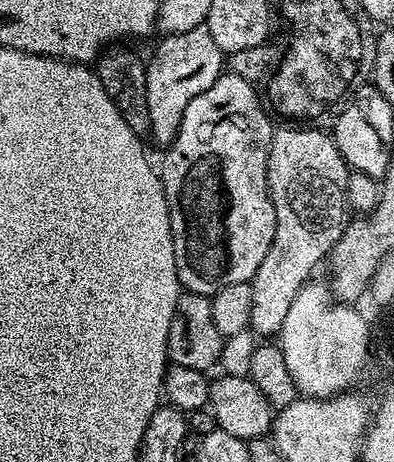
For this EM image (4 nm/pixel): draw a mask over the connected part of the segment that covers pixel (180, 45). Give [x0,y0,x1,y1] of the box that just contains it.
[147,26,223,146]

